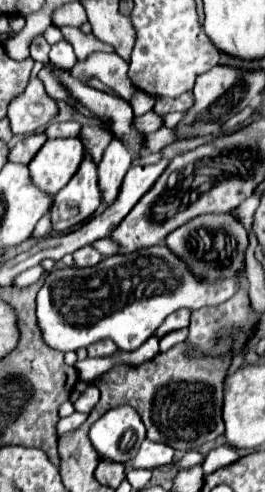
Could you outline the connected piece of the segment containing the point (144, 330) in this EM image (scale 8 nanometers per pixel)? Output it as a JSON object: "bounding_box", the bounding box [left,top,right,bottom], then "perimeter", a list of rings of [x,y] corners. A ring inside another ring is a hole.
{"bounding_box":[37,244,241,352],"perimeter":[[[159,244],[131,252],[129,256],[109,256],[93,268],[61,268],[49,272],[37,294],[37,322],[43,340],[61,352],[87,348],[101,340],[113,340],[119,350],[131,352],[153,336],[171,312],[221,304],[239,288],[241,284],[237,280],[221,280],[221,284],[193,280],[185,264],[165,244]]]}

